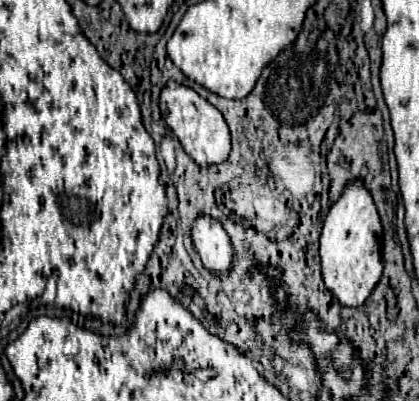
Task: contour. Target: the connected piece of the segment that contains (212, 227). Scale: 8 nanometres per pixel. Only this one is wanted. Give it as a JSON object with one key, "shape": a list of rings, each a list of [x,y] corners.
{"shape":[[[200,216],[192,228],[192,240],[206,270],[214,276],[224,276],[230,272],[234,264],[234,248],[228,232],[218,220]]]}

